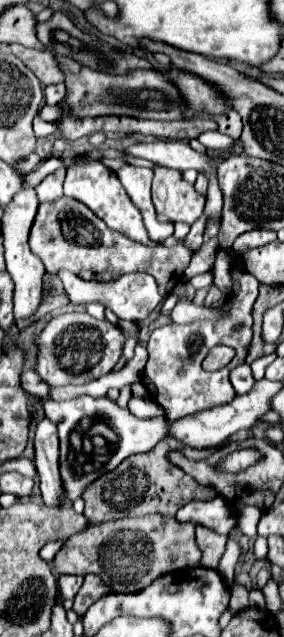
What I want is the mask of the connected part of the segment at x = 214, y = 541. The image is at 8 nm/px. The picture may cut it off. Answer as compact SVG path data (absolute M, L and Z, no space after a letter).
M198 526L196 530L198 530L196 540L198 540L200 548L202 548L202 564L200 566L216 570L218 562L220 562L220 556L226 550L228 536L218 536L216 532L210 532L210 530L202 528L202 526Z

